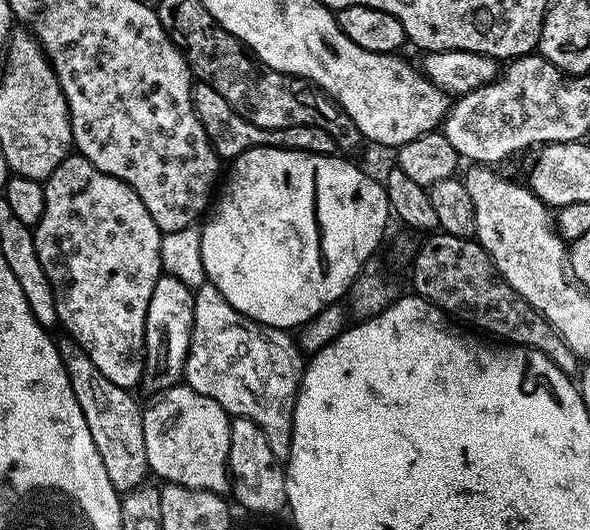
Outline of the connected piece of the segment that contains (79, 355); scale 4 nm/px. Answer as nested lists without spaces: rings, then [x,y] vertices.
[[[59,336],[56,344],[68,371],[72,391],[76,391],[76,403],[80,403],[80,411],[84,411],[88,431],[92,431],[92,443],[96,443],[96,451],[100,451],[104,471],[108,471],[108,479],[112,479],[112,487],[118,494],[128,494],[143,484],[150,473],[148,451],[144,451],[143,406],[134,402],[135,394],[131,390],[116,387],[112,379],[100,375],[96,363],[88,359],[85,351],[72,338]]]

